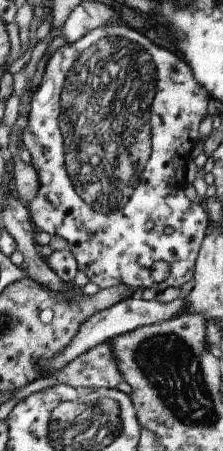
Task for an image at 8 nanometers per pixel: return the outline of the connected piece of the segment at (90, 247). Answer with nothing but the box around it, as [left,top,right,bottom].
[20,23,207,296]

